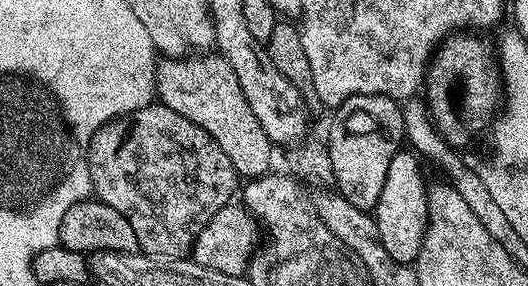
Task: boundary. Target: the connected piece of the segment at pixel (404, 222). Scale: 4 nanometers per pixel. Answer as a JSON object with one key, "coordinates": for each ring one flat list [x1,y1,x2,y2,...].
{"coordinates":[[410,148,399,149,388,164,388,177,384,179,384,192,373,208,373,216,380,228,380,240,388,248,392,260,414,264,424,244,428,224,428,182,422,179,422,166,418,154]]}

